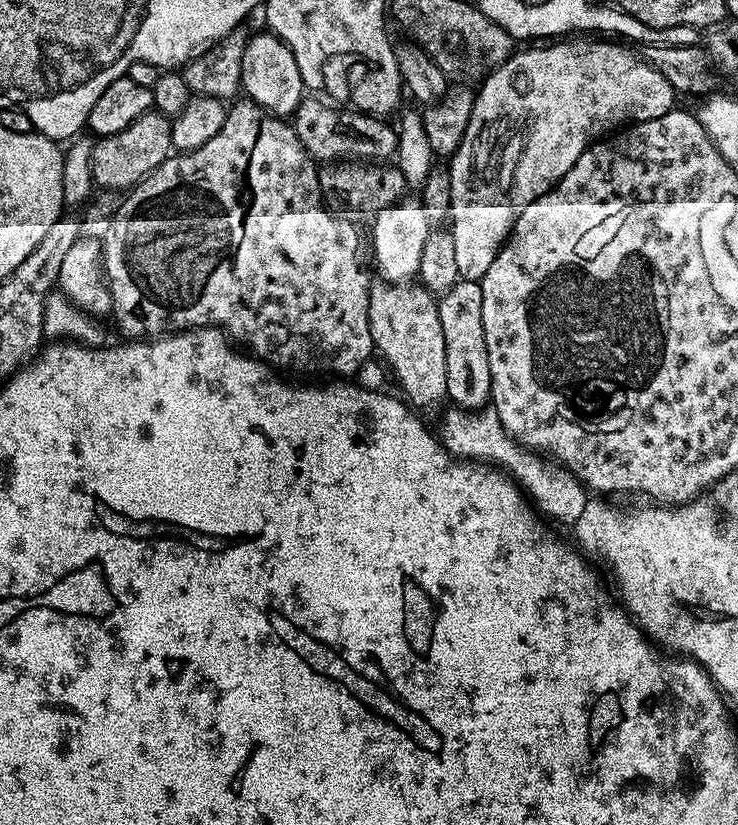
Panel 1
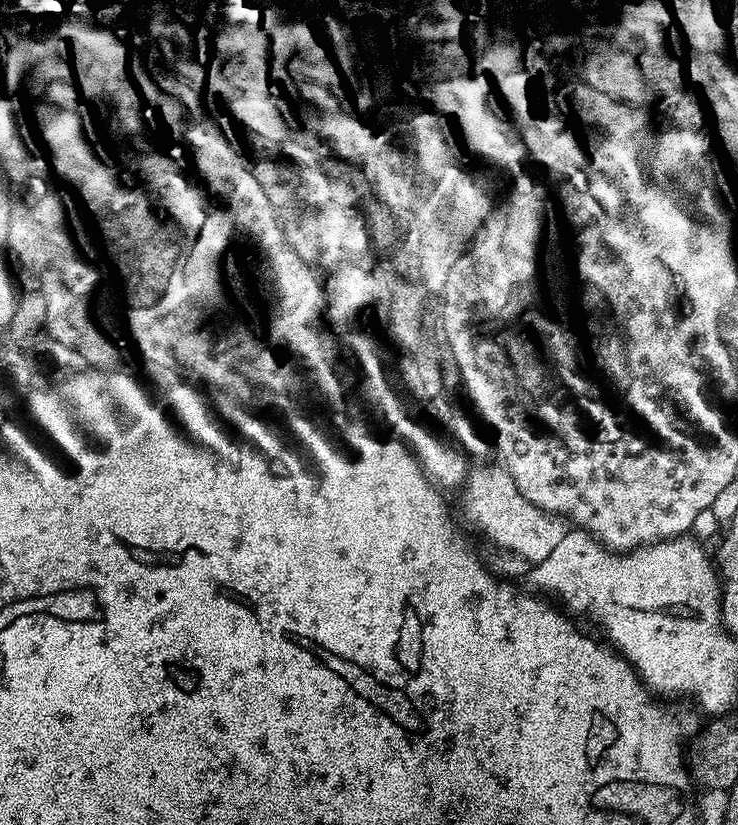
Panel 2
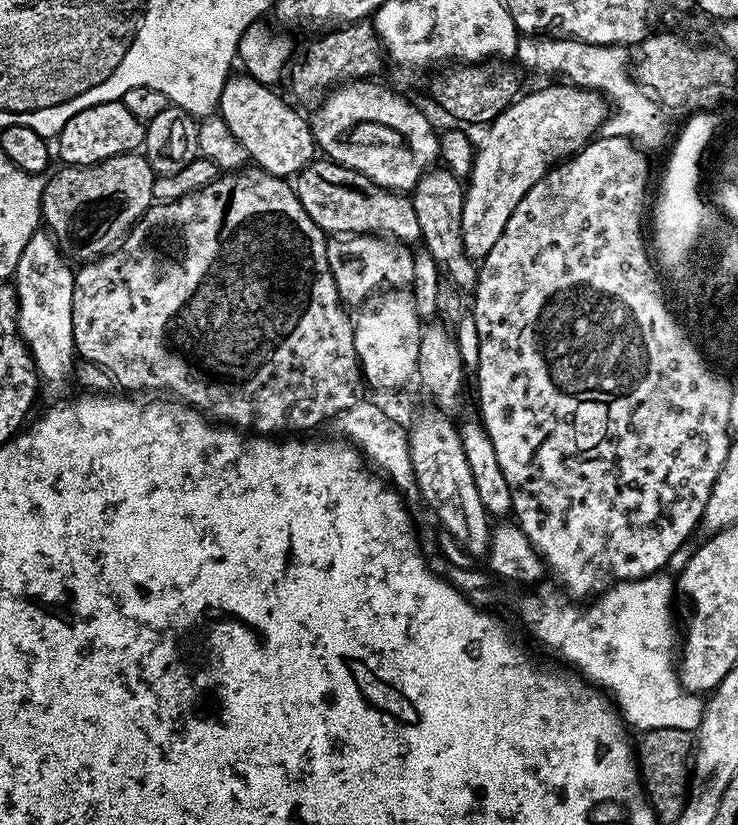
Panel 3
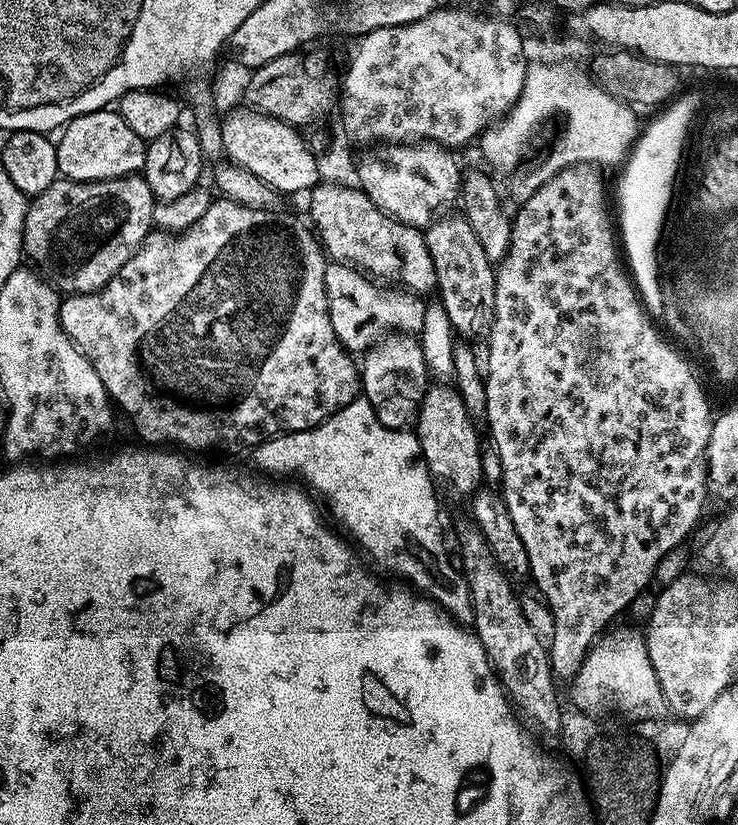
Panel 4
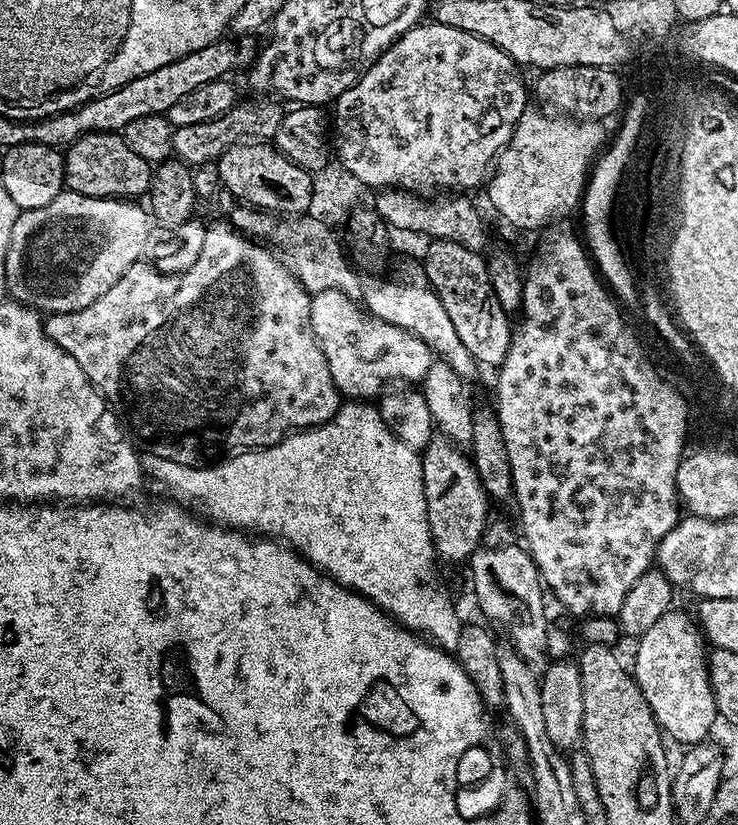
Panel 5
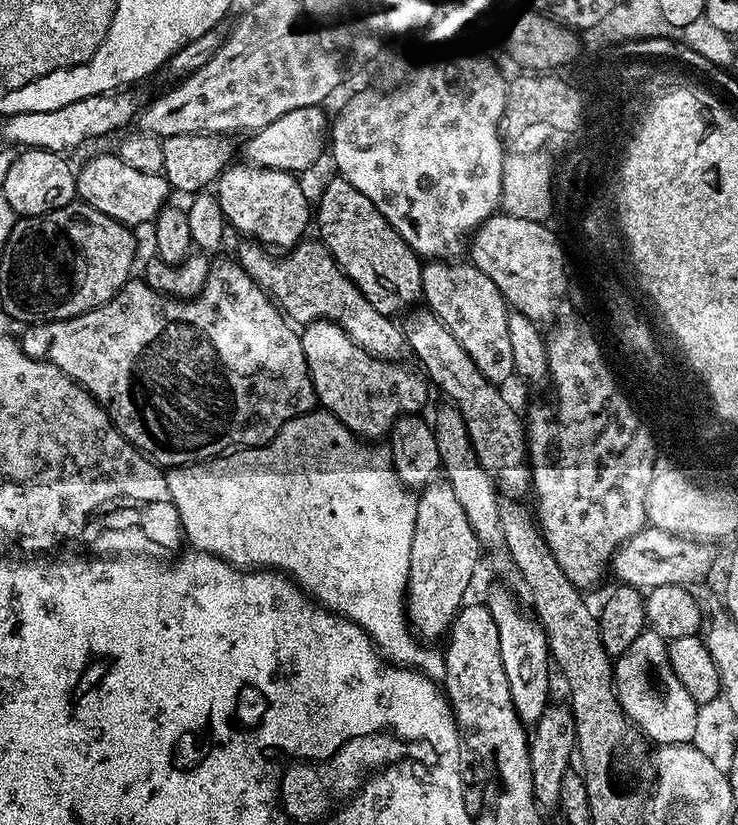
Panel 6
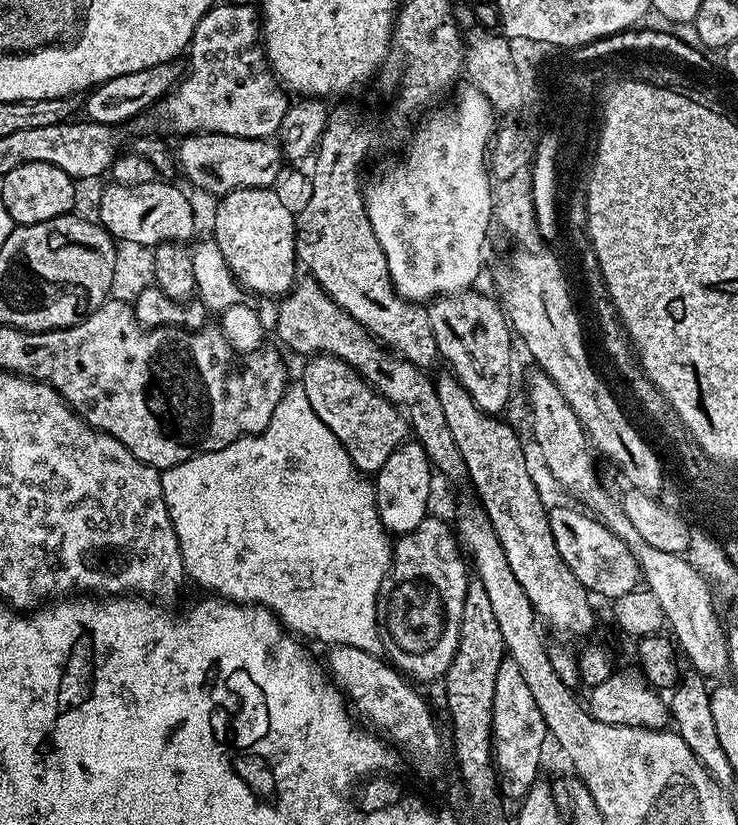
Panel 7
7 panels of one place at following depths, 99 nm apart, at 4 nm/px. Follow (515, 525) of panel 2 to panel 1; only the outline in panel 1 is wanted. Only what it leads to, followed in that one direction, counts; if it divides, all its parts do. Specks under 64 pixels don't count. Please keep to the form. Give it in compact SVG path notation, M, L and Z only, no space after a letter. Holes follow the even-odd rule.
M456 406L449 407L449 409L444 416L444 425L438 428L445 448L455 450L457 453L460 451L464 455L461 457L471 458L476 462L491 462L493 465L501 466L511 477L522 482L531 503L549 521L552 519L560 524L572 525L580 521L582 510L588 504L590 496L579 479L572 478L572 481L567 484L566 481L552 476L551 470L534 453L527 452L526 449L519 448L515 444L517 441L504 429L495 411L461 410Z

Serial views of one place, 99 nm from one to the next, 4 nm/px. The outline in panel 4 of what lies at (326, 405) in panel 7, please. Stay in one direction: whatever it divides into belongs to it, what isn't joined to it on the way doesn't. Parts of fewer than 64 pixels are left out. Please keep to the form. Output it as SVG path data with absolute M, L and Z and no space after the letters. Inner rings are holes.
M335 262L325 263L324 281L326 282L330 326L334 328L334 334L338 338L340 347L349 353L363 354L373 344L383 340L389 334L419 334L422 330L425 301L417 293L381 286L377 281L361 272L360 269L354 268L350 264L337 264Z

